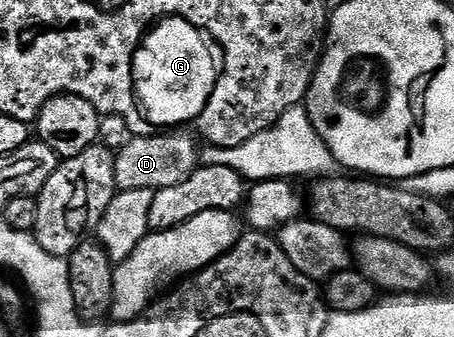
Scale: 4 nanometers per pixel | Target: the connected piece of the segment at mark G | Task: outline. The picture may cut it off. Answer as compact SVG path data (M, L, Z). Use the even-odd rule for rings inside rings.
M174 19L174 23L162 23L150 39L146 39L146 47L142 47L142 55L138 55L138 91L142 91L142 99L146 99L146 107L150 107L150 115L158 119L158 123L178 123L178 119L190 119L198 107L203 107L206 94L211 91L215 65L210 42L200 35L195 27Z

